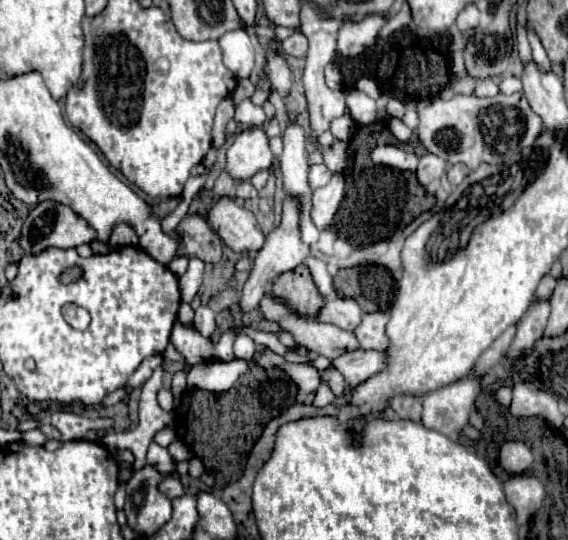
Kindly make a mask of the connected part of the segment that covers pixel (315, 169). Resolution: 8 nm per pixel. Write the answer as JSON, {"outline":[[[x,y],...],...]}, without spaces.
{"outline":[[[313,165],[313,167],[309,169],[309,185],[311,185],[313,189],[327,185],[327,183],[331,181],[331,177],[333,177],[333,173],[331,173],[325,165]]]}

